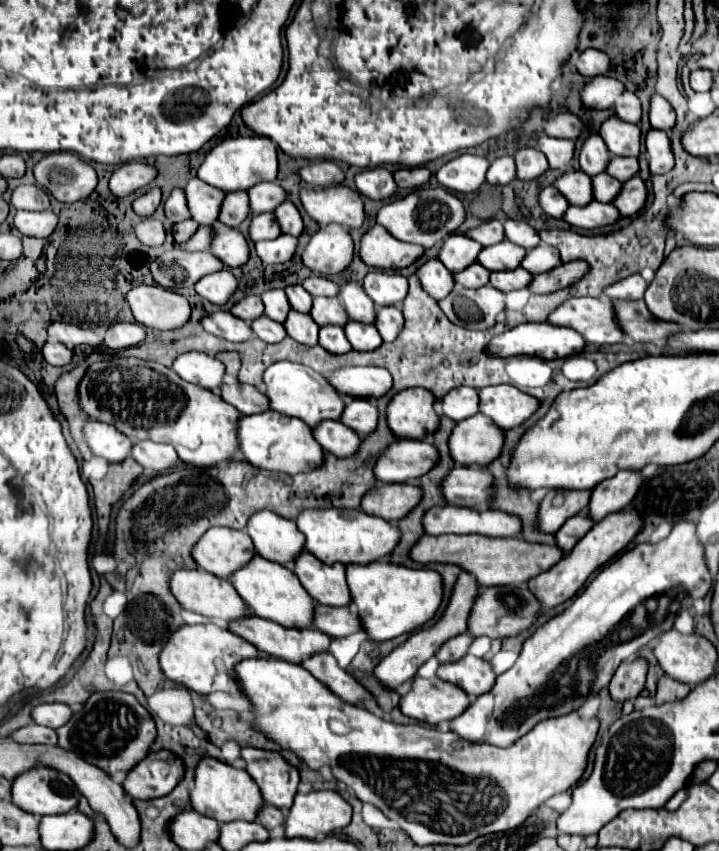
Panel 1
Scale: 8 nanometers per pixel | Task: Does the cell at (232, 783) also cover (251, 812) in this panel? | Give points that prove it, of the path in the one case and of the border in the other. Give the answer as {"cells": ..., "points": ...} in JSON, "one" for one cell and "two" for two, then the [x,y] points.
{"cells":"one","points":[[232,805]]}

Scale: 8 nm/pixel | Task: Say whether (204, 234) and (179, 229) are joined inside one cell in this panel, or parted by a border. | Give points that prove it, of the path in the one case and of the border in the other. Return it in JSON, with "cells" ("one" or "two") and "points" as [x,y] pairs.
{"cells":"two","points":[[184,246],[186,245],[186,242],[189,242],[190,238],[194,236],[195,231],[198,229],[199,225]]}

